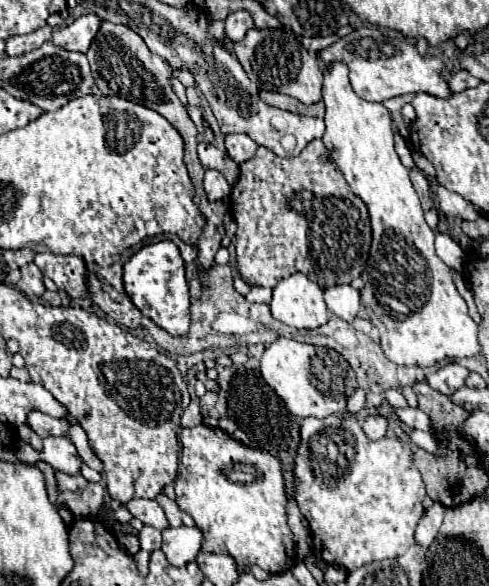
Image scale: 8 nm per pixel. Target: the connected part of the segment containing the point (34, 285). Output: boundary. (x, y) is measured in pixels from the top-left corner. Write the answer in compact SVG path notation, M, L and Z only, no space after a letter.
M29 263L27 267L21 269L21 279L17 283L17 287L27 295L27 297L41 297L45 291L43 285L43 275L41 271L35 267L35 263Z

